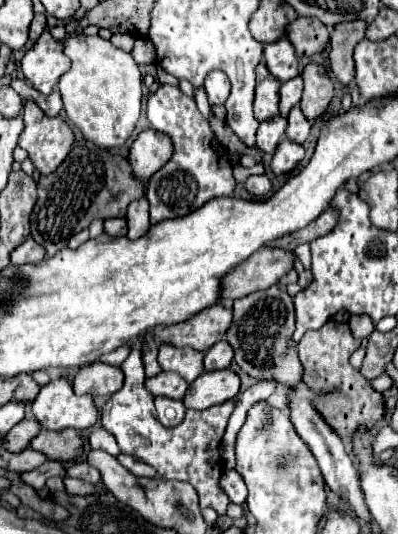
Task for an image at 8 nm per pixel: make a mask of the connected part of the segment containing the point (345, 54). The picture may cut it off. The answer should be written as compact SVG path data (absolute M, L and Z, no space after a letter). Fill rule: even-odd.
M342 22L330 32L330 68L336 80L342 84L350 84L354 80L354 60L352 50L364 38L366 22Z

